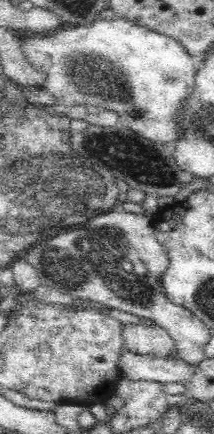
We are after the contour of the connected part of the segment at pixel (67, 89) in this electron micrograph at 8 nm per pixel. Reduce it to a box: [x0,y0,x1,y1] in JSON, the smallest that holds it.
[17,16,197,143]

